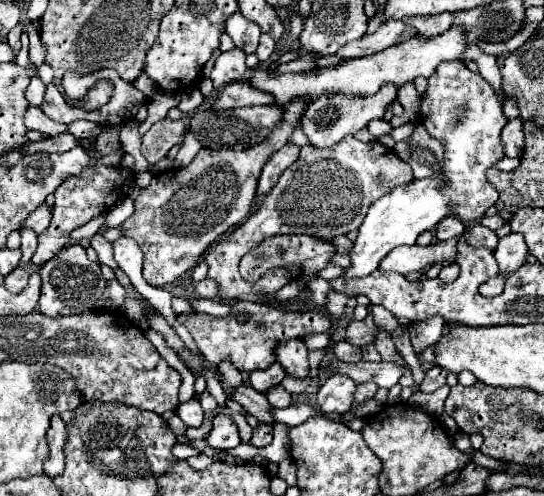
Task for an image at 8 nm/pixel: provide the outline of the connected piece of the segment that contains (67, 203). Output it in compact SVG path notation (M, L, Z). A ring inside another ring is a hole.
M90 165L82 169L82 173L76 177L68 177L56 191L54 191L54 211L52 211L52 223L50 227L38 235L38 249L32 255L32 263L36 267L44 265L48 259L58 255L62 247L70 243L72 229L86 225L90 219L104 215L110 207L120 203L130 195L134 187L134 171L128 167L110 167L110 165Z

